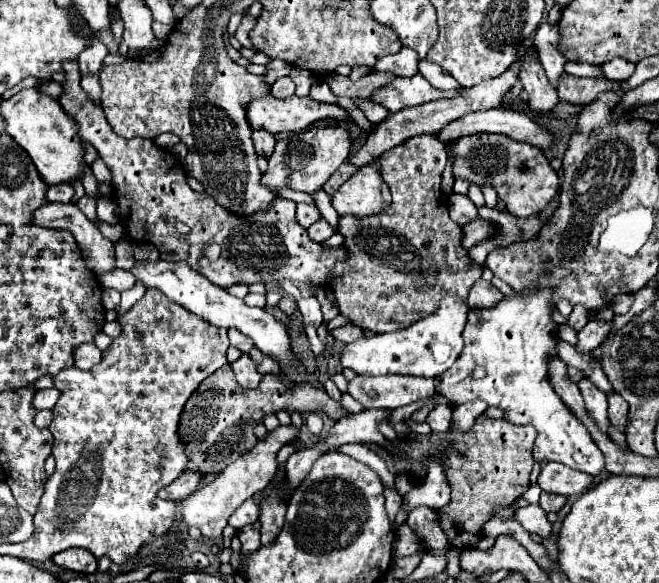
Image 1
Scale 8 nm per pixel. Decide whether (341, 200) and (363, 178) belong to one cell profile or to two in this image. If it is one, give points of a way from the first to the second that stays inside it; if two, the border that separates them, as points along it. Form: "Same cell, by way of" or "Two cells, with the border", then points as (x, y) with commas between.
Same cell, by way of (357, 185)

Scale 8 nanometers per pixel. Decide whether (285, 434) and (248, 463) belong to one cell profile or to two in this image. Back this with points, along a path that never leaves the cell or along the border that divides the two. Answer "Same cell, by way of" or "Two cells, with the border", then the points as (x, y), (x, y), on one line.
Same cell, by way of (272, 441)

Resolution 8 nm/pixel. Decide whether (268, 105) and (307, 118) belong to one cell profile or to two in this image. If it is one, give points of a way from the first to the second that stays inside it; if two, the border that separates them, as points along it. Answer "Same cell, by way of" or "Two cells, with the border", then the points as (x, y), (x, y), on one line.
Same cell, by way of (290, 116), (303, 114)

